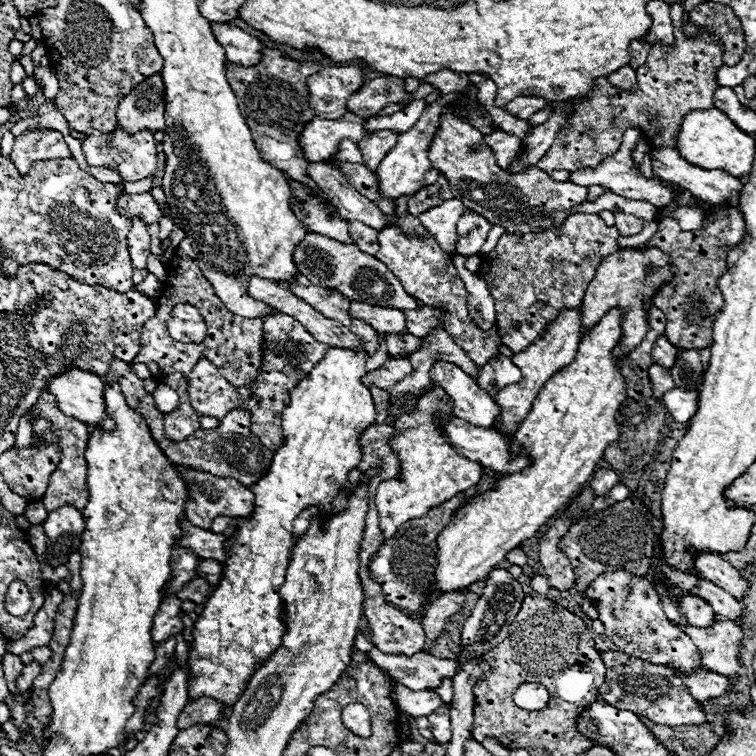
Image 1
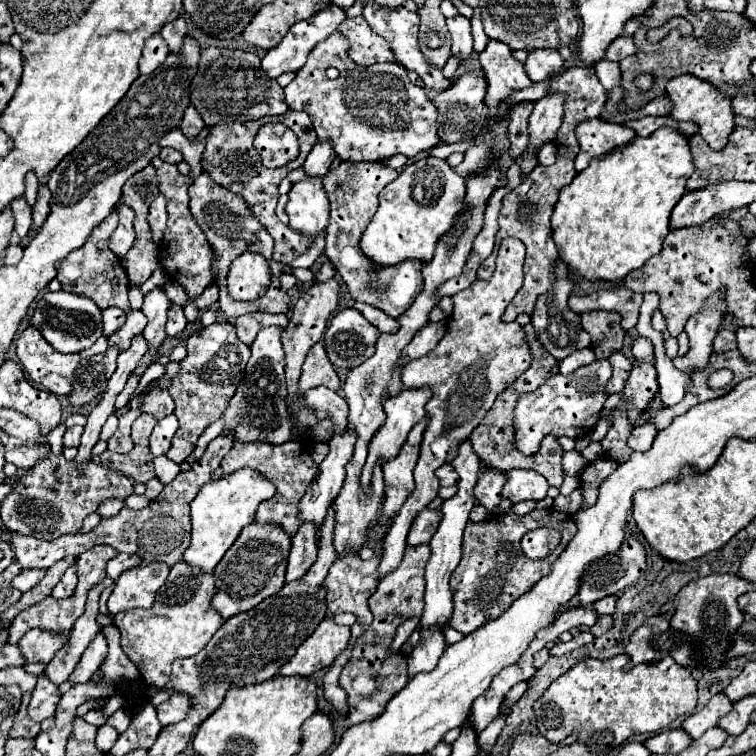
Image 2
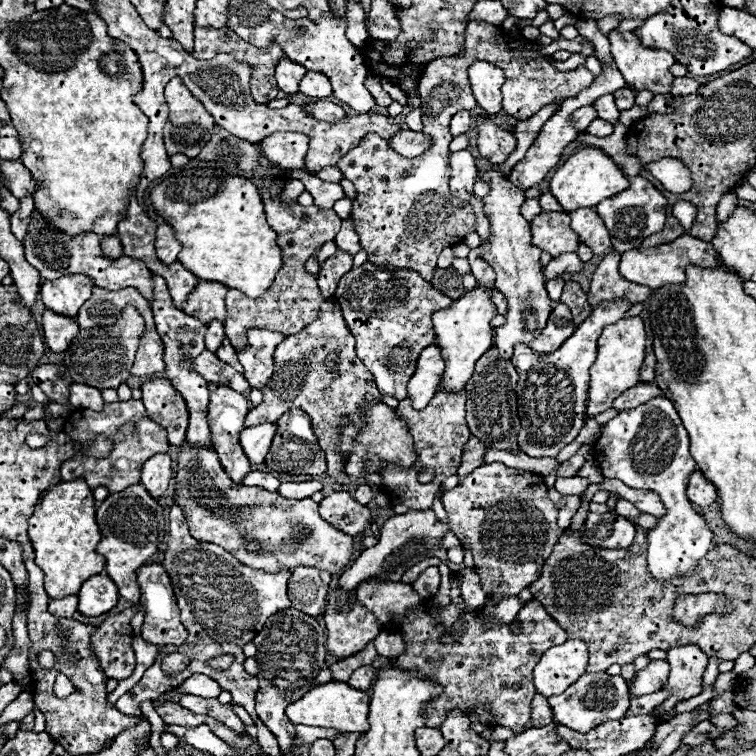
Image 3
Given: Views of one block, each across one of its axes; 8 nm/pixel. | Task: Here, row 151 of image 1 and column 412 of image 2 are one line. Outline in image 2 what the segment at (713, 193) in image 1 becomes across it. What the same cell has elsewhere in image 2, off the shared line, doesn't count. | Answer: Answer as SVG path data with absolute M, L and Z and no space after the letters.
M420 626L418 630L420 630L420 644L408 656L408 660L410 660L410 678L418 672L430 672L438 664L442 652L446 648L444 634L442 634L440 628L434 628L434 626L422 628Z

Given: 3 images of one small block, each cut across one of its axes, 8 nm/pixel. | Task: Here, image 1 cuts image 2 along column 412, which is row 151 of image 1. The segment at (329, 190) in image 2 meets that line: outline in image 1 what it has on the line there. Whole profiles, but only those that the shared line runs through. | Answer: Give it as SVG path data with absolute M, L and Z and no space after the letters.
M264 50L262 58L254 66L236 66L232 62L226 62L226 76L232 84L232 90L236 92L236 98L240 100L240 112L246 118L246 124L252 132L252 138L256 142L256 148L260 150L260 156L268 160L272 166L280 168L284 174L292 176L294 180L300 180L316 190L316 194L324 200L328 200L316 184L306 174L308 160L302 158L300 146L296 142L298 134L302 132L304 124L314 118L312 108L308 106L308 90L306 90L306 76L318 72L322 66L314 62L296 62L286 56L282 56L280 50Z

